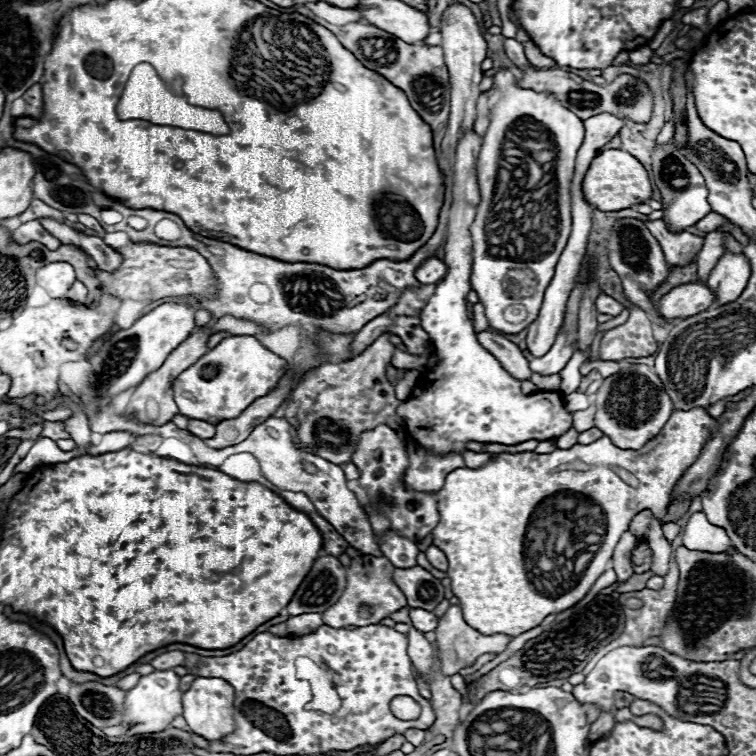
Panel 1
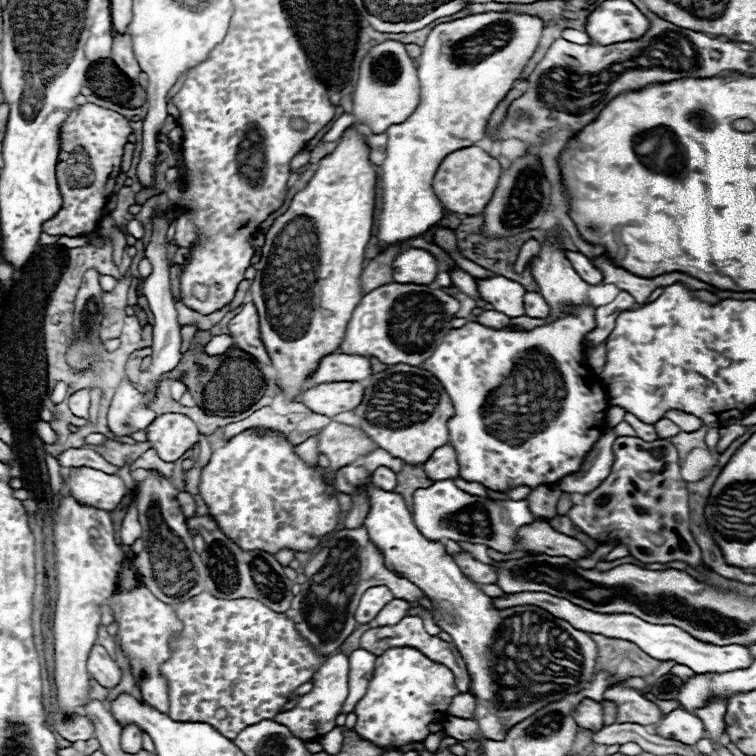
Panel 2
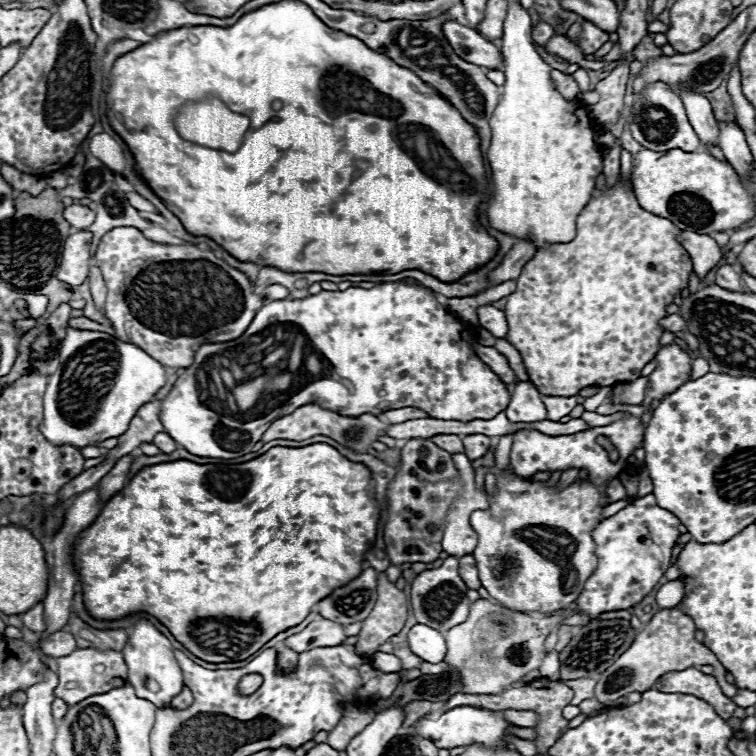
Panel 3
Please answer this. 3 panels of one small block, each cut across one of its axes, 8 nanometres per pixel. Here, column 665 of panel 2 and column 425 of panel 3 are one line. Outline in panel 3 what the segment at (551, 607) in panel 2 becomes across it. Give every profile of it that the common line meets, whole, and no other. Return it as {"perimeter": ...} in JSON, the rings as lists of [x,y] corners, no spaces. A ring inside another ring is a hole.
{"perimeter":[[[416,624],[408,634],[408,642],[410,650],[430,664],[438,664],[446,656],[444,636],[426,624]]]}

